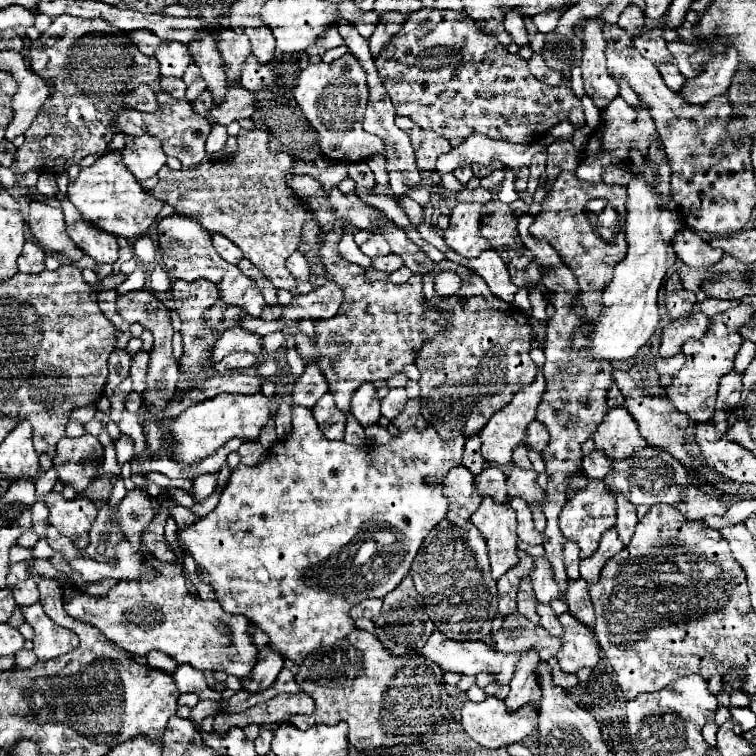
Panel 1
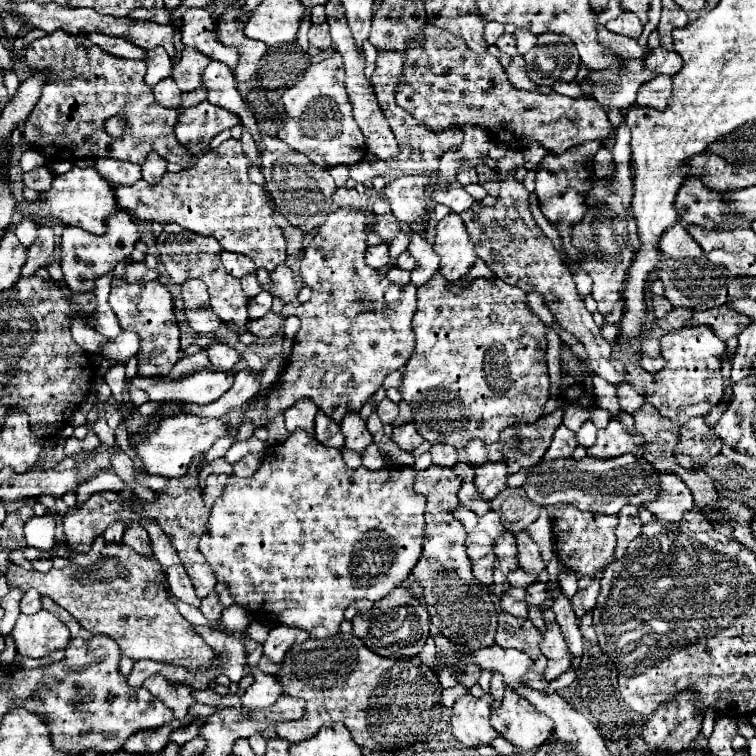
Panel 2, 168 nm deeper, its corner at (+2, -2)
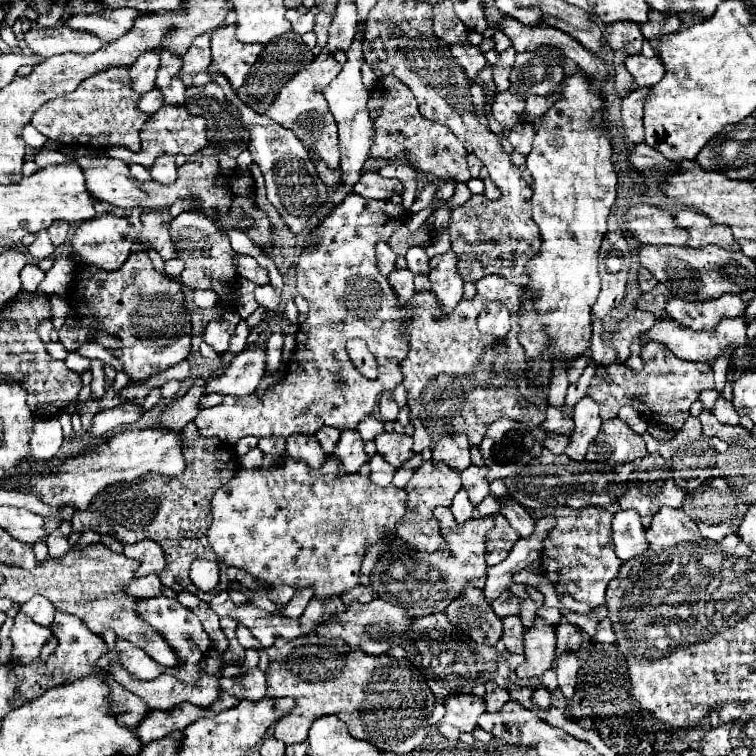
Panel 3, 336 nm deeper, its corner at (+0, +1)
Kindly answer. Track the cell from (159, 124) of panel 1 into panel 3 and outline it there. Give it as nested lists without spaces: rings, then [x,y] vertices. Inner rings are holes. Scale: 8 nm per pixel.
[[[108,69],[82,81],[74,93],[44,103],[34,113],[32,125],[58,143],[80,143],[94,149],[120,145],[134,151],[140,145],[140,129],[148,117],[140,111],[138,99],[140,95],[130,89],[130,69]]]

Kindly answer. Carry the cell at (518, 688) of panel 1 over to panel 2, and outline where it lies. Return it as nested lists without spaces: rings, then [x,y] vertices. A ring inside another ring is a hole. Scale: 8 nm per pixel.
[[[506,686],[502,706],[492,714],[492,728],[522,750],[534,750],[550,738],[552,720],[538,712],[514,688]]]

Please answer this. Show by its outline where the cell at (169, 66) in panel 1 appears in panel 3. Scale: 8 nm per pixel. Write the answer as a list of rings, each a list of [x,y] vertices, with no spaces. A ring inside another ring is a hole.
[[[142,53],[142,57],[130,67],[130,87],[136,93],[152,91],[158,67],[160,67],[158,53]]]

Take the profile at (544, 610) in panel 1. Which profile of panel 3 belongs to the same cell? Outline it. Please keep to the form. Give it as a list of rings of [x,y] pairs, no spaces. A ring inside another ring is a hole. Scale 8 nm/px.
[[[522,599],[520,601],[520,613],[518,617],[522,619],[522,625],[528,629],[536,617],[536,603],[532,599]]]

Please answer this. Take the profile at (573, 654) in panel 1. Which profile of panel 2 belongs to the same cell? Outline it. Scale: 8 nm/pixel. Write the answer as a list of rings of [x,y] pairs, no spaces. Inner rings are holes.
[[[556,622],[548,624],[548,632],[544,634],[544,640],[540,644],[542,654],[550,660],[546,670],[544,670],[544,678],[546,680],[554,680],[560,674],[564,674],[566,670],[572,668],[572,660],[574,656],[568,650],[568,644],[560,632],[560,626]]]

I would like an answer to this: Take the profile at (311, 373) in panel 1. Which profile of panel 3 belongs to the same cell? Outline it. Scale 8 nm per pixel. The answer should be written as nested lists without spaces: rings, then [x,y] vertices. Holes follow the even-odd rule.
[[[288,437],[286,439],[286,457],[304,461],[312,469],[320,469],[326,463],[326,453],[322,453],[322,447],[314,437]]]

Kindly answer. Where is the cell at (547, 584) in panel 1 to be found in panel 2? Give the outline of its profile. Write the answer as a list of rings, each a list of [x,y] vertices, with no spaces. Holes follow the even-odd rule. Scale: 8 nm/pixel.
[[[524,530],[516,536],[516,542],[518,542],[518,560],[520,560],[520,568],[522,568],[526,574],[538,578],[538,576],[542,574],[542,570],[546,568],[538,546],[530,540],[530,536],[528,536]]]

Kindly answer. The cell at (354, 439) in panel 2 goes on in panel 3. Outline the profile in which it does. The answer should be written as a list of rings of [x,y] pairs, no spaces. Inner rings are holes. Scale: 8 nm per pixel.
[[[352,429],[342,431],[340,441],[332,455],[336,459],[340,459],[342,473],[346,473],[346,475],[358,473],[360,467],[368,461],[366,453],[364,453],[364,441],[358,437],[358,431],[352,431]]]

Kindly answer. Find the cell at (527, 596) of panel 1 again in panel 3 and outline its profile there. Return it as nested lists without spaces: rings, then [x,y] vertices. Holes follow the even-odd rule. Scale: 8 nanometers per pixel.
[[[502,591],[502,593],[498,595],[498,599],[494,599],[490,605],[492,605],[492,611],[494,611],[500,619],[518,613],[518,597],[514,597],[510,591]]]

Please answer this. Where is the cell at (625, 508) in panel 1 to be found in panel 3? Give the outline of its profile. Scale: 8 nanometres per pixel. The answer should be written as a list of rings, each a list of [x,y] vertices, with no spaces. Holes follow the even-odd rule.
[[[634,509],[618,511],[612,523],[612,537],[614,537],[614,551],[622,561],[630,561],[642,555],[648,549],[646,531],[640,523],[640,515]]]

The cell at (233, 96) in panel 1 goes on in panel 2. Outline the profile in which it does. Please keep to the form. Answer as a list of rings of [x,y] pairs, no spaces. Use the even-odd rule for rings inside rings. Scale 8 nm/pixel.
[[[200,102],[198,106],[182,110],[176,124],[176,138],[186,144],[192,154],[198,154],[208,148],[210,140],[218,132],[240,124],[242,122],[234,112],[228,112],[208,102]]]

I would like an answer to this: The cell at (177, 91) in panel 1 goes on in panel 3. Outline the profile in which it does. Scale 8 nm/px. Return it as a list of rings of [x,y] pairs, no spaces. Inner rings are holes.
[[[152,89],[150,93],[146,93],[146,95],[140,97],[140,109],[142,109],[146,115],[154,113],[154,109],[160,109],[162,105],[164,105],[164,103],[162,103],[162,95],[160,95],[158,89]]]

